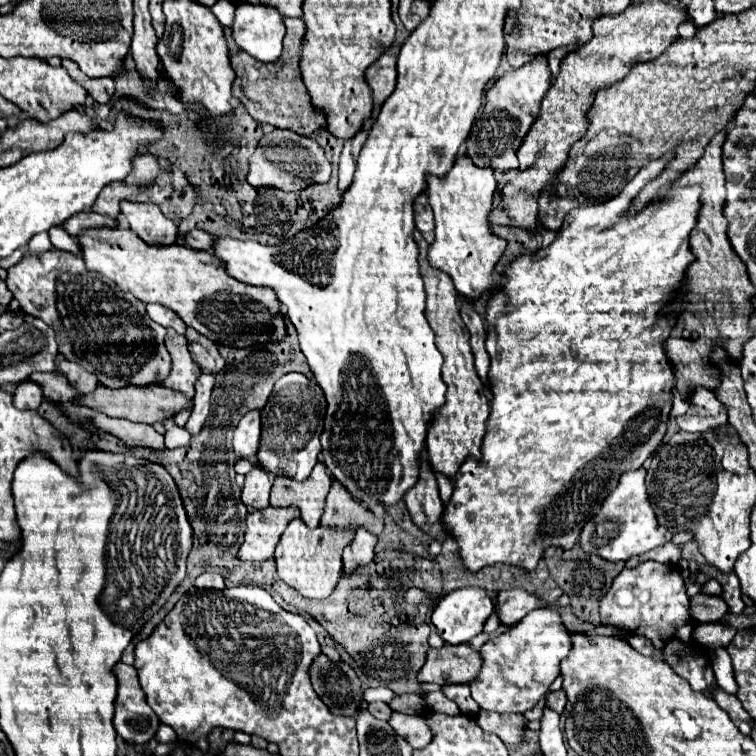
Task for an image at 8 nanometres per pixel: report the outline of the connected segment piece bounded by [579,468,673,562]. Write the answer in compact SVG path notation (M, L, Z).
M645 468L623 472L619 484L605 496L599 512L585 524L581 532L581 548L587 554L597 554L609 562L627 562L633 556L645 554L655 546L661 546L673 538L673 532L659 526L655 512L649 504L645 486Z

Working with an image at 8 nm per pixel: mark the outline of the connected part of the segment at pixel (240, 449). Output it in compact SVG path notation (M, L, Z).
M259 410L247 412L233 432L233 452L237 458L247 458L255 464L255 452L261 436L261 414Z

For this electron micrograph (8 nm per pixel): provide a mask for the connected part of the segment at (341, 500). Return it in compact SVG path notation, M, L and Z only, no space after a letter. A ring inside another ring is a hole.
M333 480L331 492L327 496L327 506L321 524L323 528L339 528L339 530L365 528L375 536L379 536L383 530L383 520L365 510L359 502L351 500L349 492L343 486L339 486L337 480Z

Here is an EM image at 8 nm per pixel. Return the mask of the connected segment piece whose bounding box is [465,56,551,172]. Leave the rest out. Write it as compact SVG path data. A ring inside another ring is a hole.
M539 56L535 58L535 62L529 62L517 70L507 72L487 90L483 114L473 124L465 150L465 154L471 160L475 160L475 166L493 168L499 172L519 168L517 150L525 140L531 124L539 116L539 104L549 86L551 86L551 74L547 72L547 58Z

